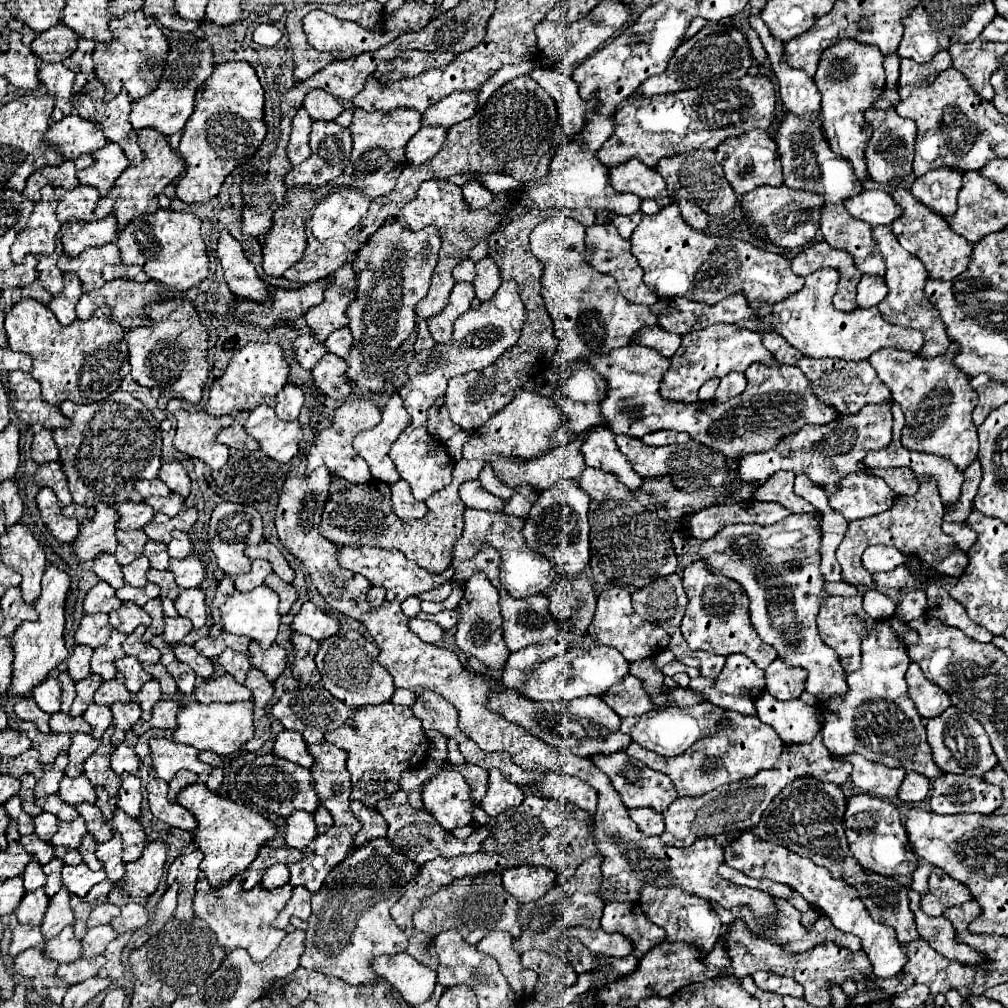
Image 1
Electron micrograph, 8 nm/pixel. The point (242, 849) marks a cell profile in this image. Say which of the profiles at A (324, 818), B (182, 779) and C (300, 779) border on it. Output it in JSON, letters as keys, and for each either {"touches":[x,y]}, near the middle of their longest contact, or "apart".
{"A":"apart","B":{"touches":[185,787]},"C":{"touches":[254,808]}}

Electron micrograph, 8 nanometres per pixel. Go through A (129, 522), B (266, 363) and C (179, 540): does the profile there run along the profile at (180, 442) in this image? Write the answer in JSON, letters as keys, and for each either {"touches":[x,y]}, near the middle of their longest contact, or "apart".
{"A":"apart","B":{"touches":[216,416]},"C":"apart"}

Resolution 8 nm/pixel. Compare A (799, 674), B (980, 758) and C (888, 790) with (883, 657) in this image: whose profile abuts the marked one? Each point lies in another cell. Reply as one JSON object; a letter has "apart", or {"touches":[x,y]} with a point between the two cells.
{"A":"apart","B":{"touches":[931,748]},"C":{"touches":[876,761]}}

